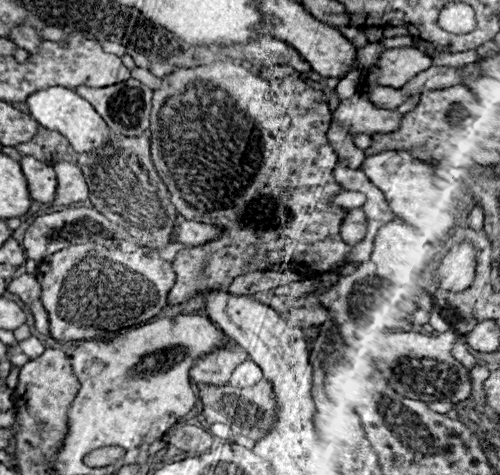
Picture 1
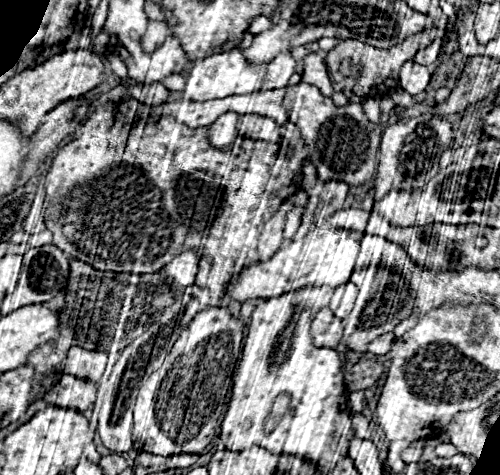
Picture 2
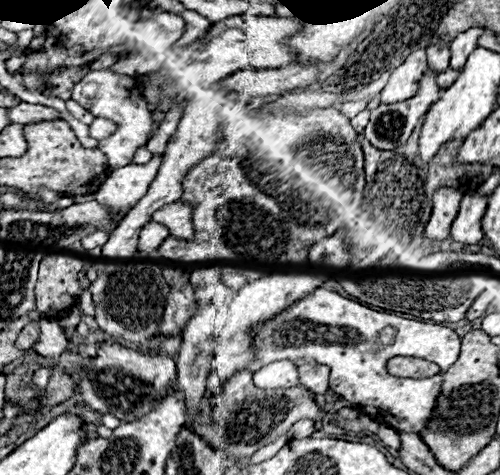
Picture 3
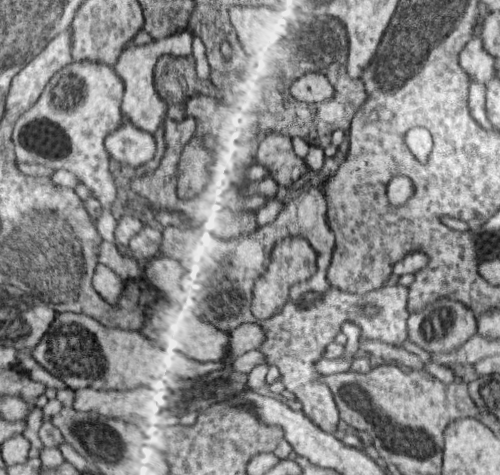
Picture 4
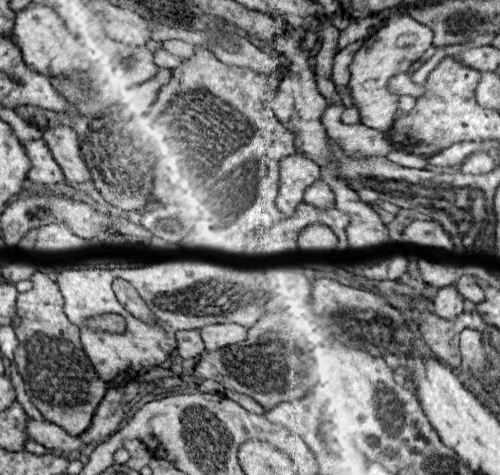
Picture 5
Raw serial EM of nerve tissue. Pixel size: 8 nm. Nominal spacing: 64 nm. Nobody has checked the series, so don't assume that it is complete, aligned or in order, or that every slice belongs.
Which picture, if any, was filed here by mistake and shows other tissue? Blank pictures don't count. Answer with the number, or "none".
4

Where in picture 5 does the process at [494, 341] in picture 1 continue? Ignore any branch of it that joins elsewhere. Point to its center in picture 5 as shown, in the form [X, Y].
[449, 304]

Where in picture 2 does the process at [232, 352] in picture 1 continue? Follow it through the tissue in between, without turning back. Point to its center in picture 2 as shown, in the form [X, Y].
[326, 327]

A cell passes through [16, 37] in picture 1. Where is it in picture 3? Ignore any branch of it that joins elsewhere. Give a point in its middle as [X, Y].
[461, 45]

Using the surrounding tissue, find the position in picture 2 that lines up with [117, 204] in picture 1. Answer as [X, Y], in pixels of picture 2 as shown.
[123, 328]

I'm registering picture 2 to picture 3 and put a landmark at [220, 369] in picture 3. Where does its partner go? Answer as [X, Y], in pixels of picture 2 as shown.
[356, 247]

